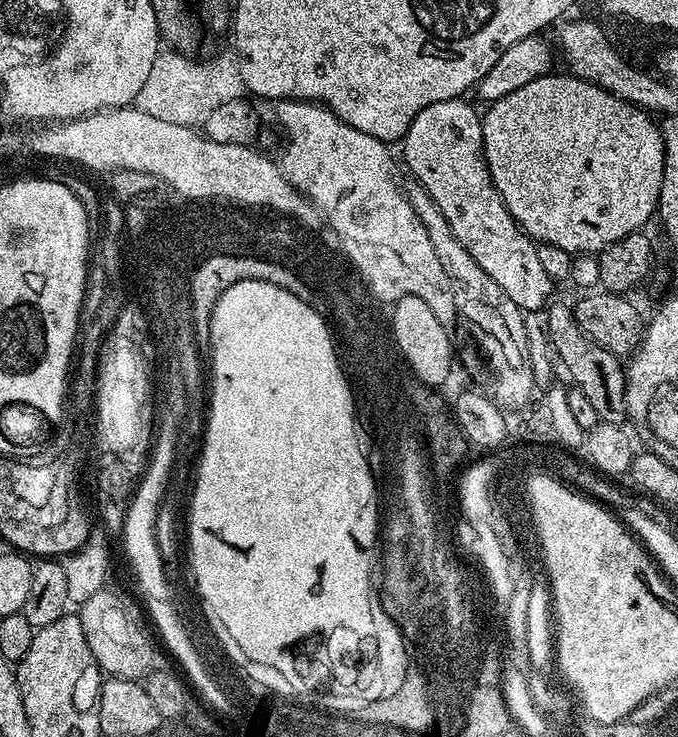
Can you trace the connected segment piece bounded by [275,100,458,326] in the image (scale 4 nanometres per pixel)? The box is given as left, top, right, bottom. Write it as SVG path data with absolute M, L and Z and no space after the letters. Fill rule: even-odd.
M282 100L275 108L276 120L284 131L284 149L278 155L280 169L301 196L308 197L323 215L336 224L336 231L343 236L347 252L368 275L381 298L395 298L400 297L401 293L413 292L415 298L422 298L422 302L434 310L434 318L438 318L438 322L452 326L458 320L458 313L449 279L434 254L426 226L422 226L418 214L414 214L414 206L410 206L407 191L402 184L400 188L396 181L396 168L388 153L389 145L370 134L362 134L362 130L354 130L354 126L342 122L323 104L310 100Z

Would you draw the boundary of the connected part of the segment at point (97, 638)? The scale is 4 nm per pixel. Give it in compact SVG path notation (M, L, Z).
M111 590L90 594L86 602L79 604L82 634L86 634L86 646L90 646L90 654L94 654L101 673L140 682L157 667L156 648L152 645L154 636L149 625L144 625L140 610L142 614L141 605L139 608L134 601Z

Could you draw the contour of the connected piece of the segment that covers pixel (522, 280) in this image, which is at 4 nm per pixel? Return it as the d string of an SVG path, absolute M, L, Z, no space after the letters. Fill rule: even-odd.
M457 98L454 100L447 100L446 102L434 102L434 106L426 106L426 110L422 110L417 116L410 122L410 130L405 134L402 141L402 147L404 147L404 164L413 172L415 183L420 184L430 194L430 198L438 206L438 210L442 212L442 215L450 224L450 230L453 231L454 238L458 240L465 248L465 251L470 254L471 258L474 258L474 262L478 264L486 272L487 277L491 279L514 302L516 306L520 308L522 313L529 314L529 312L536 312L545 307L546 301L553 295L552 287L554 287L554 281L547 276L546 272L542 270L541 260L538 258L538 244L532 237L527 236L514 222L514 218L510 214L510 210L506 210L506 206L502 202L502 198L498 194L498 190L494 186L494 182L490 178L490 170L488 169L488 163L484 157L484 135L482 134L482 126L484 121L481 113L475 112L470 105L467 104L467 99Z

